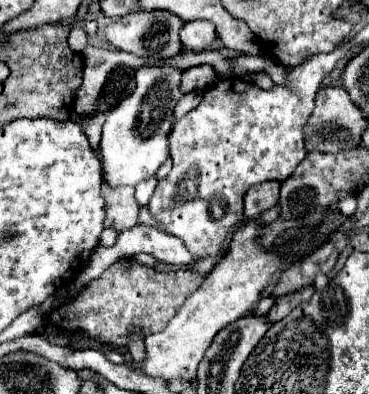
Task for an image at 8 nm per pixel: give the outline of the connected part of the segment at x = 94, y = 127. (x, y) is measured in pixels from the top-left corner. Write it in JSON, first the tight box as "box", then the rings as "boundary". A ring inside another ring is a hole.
{"box":[82,113,104,159],"boundary":[[[98,113],[90,119],[86,119],[86,125],[82,125],[90,145],[92,145],[92,151],[96,153],[96,157],[100,159],[100,133],[102,133],[102,125],[104,125],[104,115]]]}

